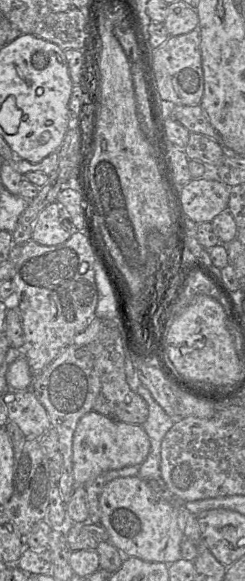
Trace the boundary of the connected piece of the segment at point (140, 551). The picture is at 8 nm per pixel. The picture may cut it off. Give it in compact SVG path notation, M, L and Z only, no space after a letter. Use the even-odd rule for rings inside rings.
M139 476L119 477L106 483L100 496L100 524L109 535L109 542L125 557L166 564L172 564L182 558L180 546L184 534L179 528L175 509L153 492L147 481Z

